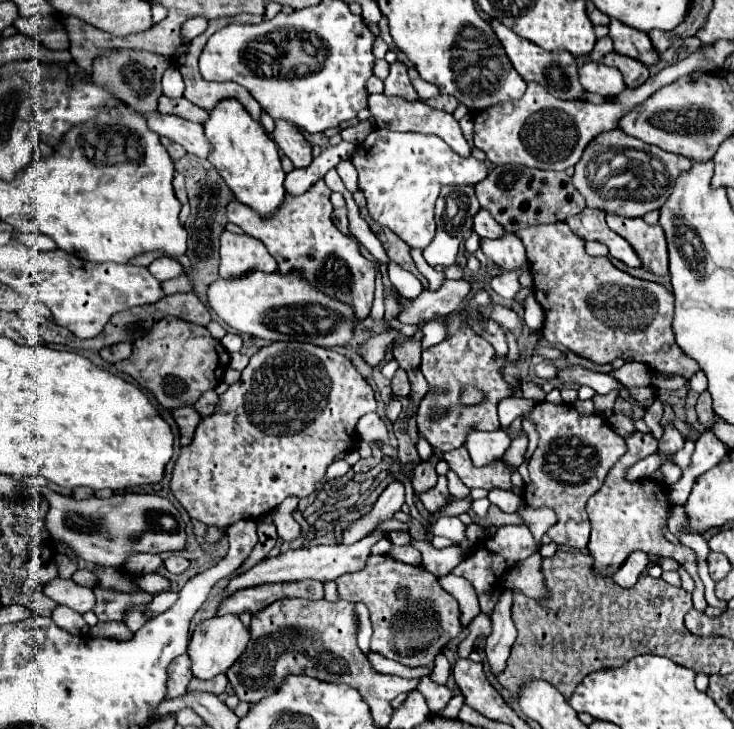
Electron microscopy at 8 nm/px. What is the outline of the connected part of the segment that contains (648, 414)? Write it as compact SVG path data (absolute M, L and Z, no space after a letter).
M655 401L653 405L649 405L649 407L645 409L645 417L643 417L643 421L647 423L647 427L651 429L651 433L655 435L655 439L661 437L661 425L659 425L661 415L663 415L663 405L661 405L659 401Z

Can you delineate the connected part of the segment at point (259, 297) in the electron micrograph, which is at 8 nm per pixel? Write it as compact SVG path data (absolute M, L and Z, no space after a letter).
M249 271L249 275L241 275L241 279L217 279L207 291L207 301L233 331L249 333L265 341L303 341L319 347L345 347L355 337L357 317L353 305L309 287L299 271L291 271L291 275L281 275L279 271L273 275Z

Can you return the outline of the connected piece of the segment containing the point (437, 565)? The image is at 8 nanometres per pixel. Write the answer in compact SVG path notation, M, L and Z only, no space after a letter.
M413 541L411 545L419 549L423 555L421 567L425 567L425 571L429 571L433 575L447 575L451 571L451 567L461 563L461 559L465 557L465 553L461 551L459 545L445 547L445 549L433 549L433 545L427 541Z

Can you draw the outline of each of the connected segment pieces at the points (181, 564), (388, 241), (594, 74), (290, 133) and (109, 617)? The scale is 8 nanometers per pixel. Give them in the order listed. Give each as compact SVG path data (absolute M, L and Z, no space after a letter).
M171 555L167 561L165 561L165 569L169 573L183 573L187 567L189 567L189 559L185 557L179 557L179 555Z
M361 209L361 217L369 223L371 231L377 233L377 237L379 237L379 241L381 241L387 257L389 257L393 263L401 265L403 269L411 271L411 273L423 283L423 287L427 287L427 279L425 279L421 273L417 273L417 269L415 269L415 263L413 263L413 259L411 259L411 247L409 247L403 239L399 239L391 229L385 229L383 225L373 223L371 217L367 215L367 209Z
M593 61L579 67L579 81L585 91L599 93L603 97L615 97L625 89L623 77L615 67Z
M283 119L275 121L273 141L279 145L279 149L283 149L283 153L293 161L295 167L307 167L311 163L311 145L291 123Z
M95 587L95 597L97 605L93 607L95 615L99 621L123 621L123 613L137 603L149 603L153 599L151 593L135 593L135 595L125 595L109 589L99 589Z

